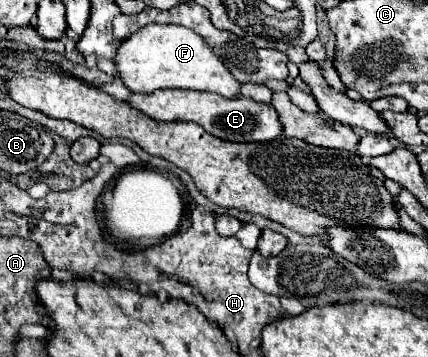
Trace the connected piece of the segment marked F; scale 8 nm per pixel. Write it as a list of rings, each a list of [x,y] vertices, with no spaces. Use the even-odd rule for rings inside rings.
[[[147,24],[123,40],[113,60],[121,82],[143,94],[153,94],[161,88],[185,88],[215,92],[225,98],[239,96],[239,82],[231,76],[225,64],[211,52],[211,46],[193,30],[175,24]]]

